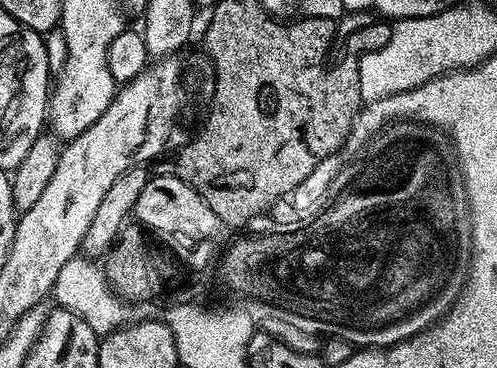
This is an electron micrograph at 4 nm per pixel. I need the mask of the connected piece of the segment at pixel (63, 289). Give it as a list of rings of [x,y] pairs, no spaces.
[[[77,255],[57,275],[57,283],[52,292],[56,304],[69,311],[73,311],[78,318],[83,318],[95,334],[100,337],[107,336],[122,329],[125,325],[134,324],[136,321],[144,321],[148,318],[148,304],[146,302],[126,302],[120,298],[109,285],[104,268],[85,255]]]

